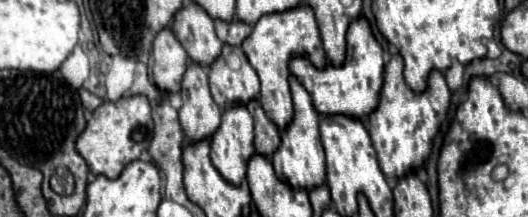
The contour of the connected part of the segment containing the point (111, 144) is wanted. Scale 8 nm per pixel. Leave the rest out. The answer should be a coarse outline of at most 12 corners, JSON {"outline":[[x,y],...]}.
{"outline":[[146,96],[104,102],[76,150],[116,180],[150,146]]}

